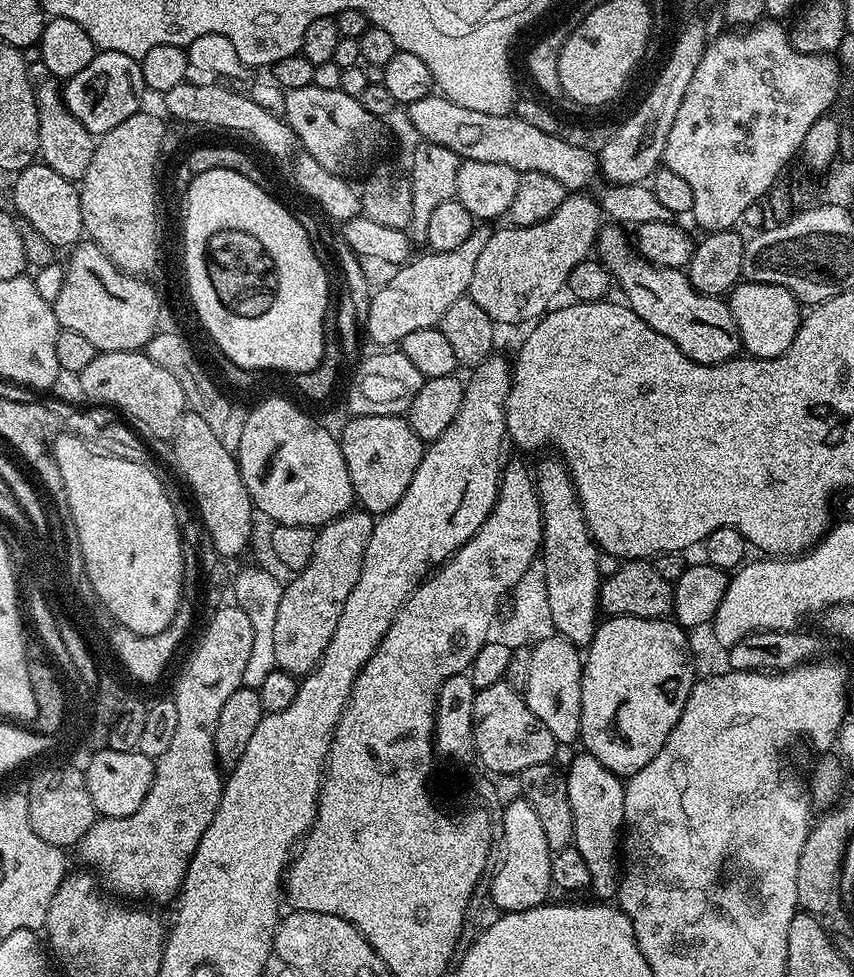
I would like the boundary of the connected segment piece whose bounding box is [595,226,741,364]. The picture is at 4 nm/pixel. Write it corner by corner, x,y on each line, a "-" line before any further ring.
620,226
601,227
600,234
596,238
595,251
598,253
600,263
606,265
608,271
612,273
612,279
618,288
624,291
623,299
628,307
634,310
634,314
638,314
638,318
642,318
642,322
646,322
654,330
658,330
658,334
670,338
674,342
674,346
678,346
678,350
682,350
682,354
686,354
686,358
690,358
694,362
721,364
733,359
741,351
740,331
734,322
734,314
730,314
727,303
721,297
707,296
694,290
694,286
688,280
687,271
678,268
659,268
658,265
645,260
643,256
634,251
629,233
627,236
624,232
627,231

